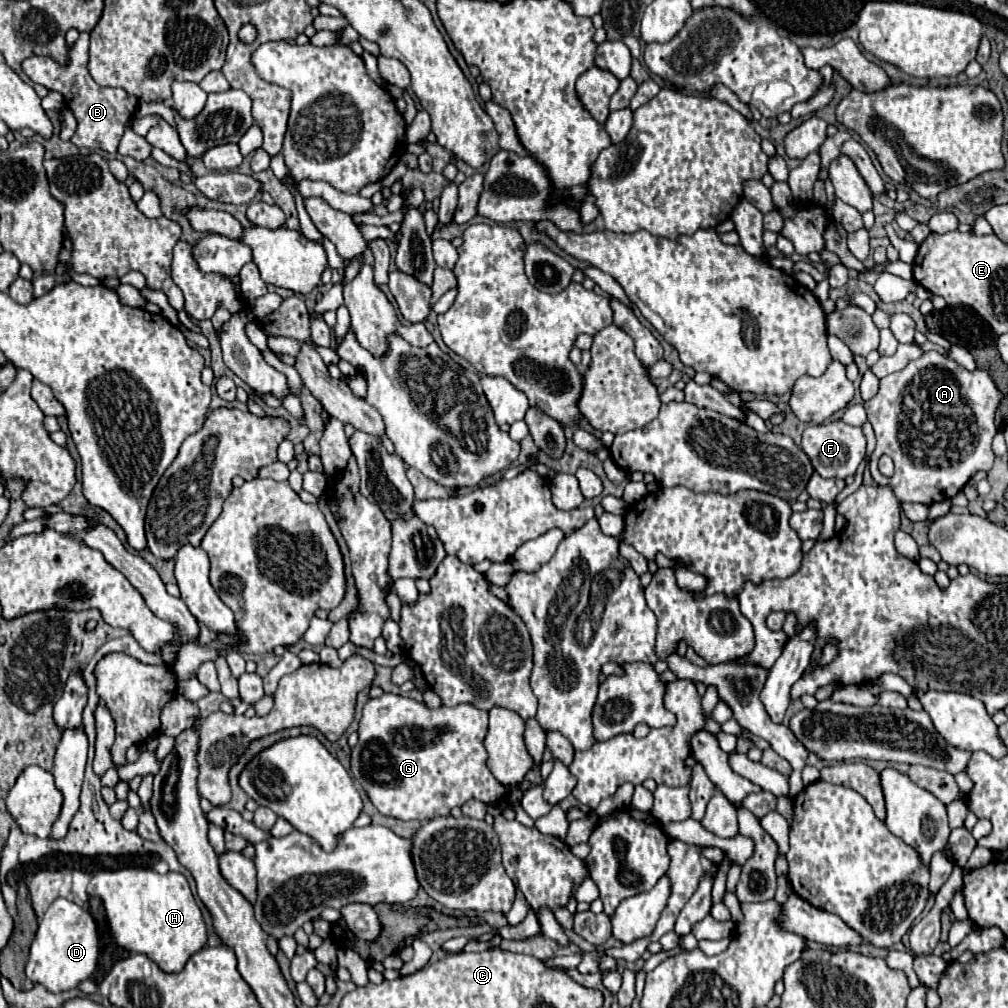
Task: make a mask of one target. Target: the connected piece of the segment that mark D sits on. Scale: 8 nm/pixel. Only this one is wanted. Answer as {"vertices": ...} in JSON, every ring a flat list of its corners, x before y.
{"vertices":[[55,899,39,923,31,943,31,955,25,967,33,983,41,983,53,993,75,989,81,981,89,979,96,970,99,959,97,925,91,913,69,899]]}

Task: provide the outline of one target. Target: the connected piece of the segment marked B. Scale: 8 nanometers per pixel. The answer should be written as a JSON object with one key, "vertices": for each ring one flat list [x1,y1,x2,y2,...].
{"vertices":[[81,33,79,39,69,47,69,61,57,63,53,57,41,57,33,55,23,61,23,73,33,81,49,91,57,91,65,97,67,107,73,111,77,119,77,129,71,141,77,147,91,147,91,149,103,149,109,153,115,153,121,141,121,135,129,123,129,119,135,115,139,99,135,95,129,95,125,89,111,89,97,85,89,71,87,71,87,55,89,51,89,33]]}

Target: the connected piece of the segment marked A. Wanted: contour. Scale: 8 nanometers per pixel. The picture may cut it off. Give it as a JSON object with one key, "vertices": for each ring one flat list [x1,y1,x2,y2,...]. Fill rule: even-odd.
{"vertices":[[927,351,919,359,909,361,901,371,883,377,879,383,879,393,865,403,869,423,873,425,877,437,877,447,869,459,871,477,877,485,891,485,895,497,901,503,915,501,933,505,937,501,953,499,977,471,989,471,993,467,995,455,991,441,997,433,995,409,999,405,999,399,1001,393,987,371,977,369,971,373,937,351],[881,455,889,455,895,463,895,473,891,479,883,477,877,469]]}

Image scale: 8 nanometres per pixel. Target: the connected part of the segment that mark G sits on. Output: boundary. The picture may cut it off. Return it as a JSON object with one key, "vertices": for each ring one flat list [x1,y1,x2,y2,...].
{"vertices":[[383,693,377,699,369,699,363,707,359,721,359,743,351,751,351,773,361,783,371,803,389,817,403,821,427,821,437,815,449,815,451,807,463,805,469,799,495,801,505,799,511,789,499,785,485,765,483,737,487,733,487,711,479,711,473,705,437,707,427,709,423,703,401,697,395,693]]}

